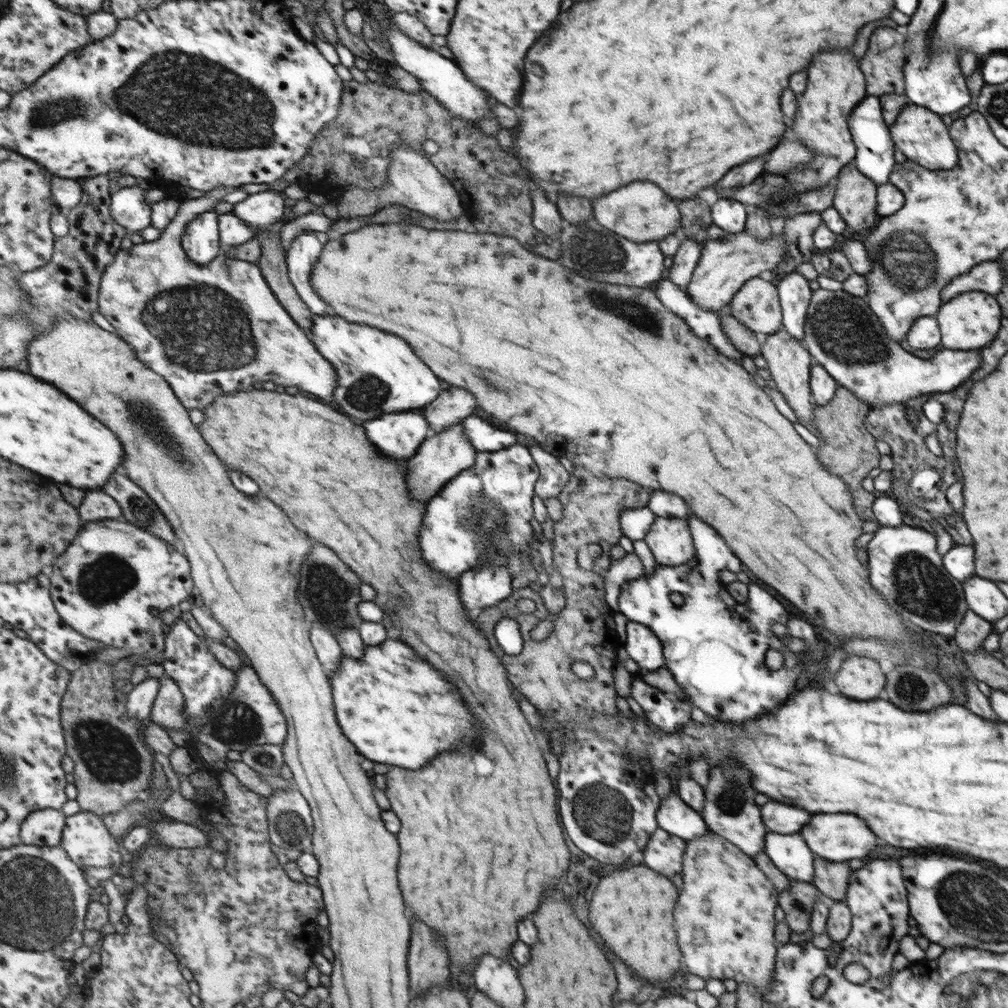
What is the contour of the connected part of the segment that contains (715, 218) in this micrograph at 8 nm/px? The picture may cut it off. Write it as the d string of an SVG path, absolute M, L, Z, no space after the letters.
M721 198L711 208L711 220L725 233L745 231L748 207L732 198Z

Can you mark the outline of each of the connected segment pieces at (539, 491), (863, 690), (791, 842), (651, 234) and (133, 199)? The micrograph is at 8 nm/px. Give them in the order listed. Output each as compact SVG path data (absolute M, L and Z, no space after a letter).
M538 445L529 448L532 458L536 461L539 470L539 477L536 481L534 494L546 499L556 499L562 494L571 474L558 462L558 457L547 449Z
M850 655L843 660L833 680L843 697L872 700L887 686L886 677L876 660Z
M768 833L764 853L792 881L812 883L814 880L816 854L809 849L800 834Z
M652 182L628 184L608 196L598 196L594 200L594 216L595 222L602 227L639 243L662 242L668 236L679 233L680 228L680 212L676 202L672 202L672 198Z
M138 185L124 187L113 194L112 213L115 214L116 221L126 227L129 232L141 233L146 228L153 226L152 200L148 200L148 190Z

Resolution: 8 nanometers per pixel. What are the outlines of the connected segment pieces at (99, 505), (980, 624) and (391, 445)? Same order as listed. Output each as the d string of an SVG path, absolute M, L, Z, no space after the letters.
M100 490L88 491L87 499L79 508L87 522L105 521L106 519L123 520L124 509L119 500Z
M969 608L953 637L962 651L974 652L982 646L988 634L993 632L992 629L993 623L984 620Z
M416 409L384 414L366 422L364 428L368 428L368 440L372 440L384 456L392 460L402 458L404 462L417 453L418 446L422 446L430 425L423 409Z

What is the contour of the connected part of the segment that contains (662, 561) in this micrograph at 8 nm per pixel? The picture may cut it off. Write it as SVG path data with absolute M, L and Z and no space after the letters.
M657 516L644 541L657 565L678 566L687 563L695 555L689 518Z

